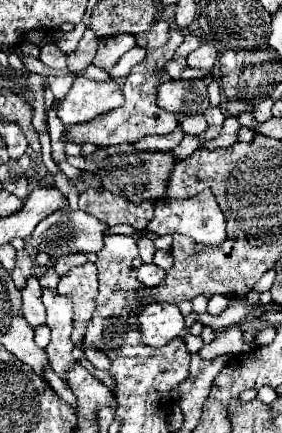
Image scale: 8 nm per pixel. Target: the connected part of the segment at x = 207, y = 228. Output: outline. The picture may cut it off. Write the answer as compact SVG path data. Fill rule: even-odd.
M204 190L192 198L176 200L176 198L164 198L162 202L154 204L154 218L146 226L146 230L154 234L184 234L194 238L200 244L206 246L220 246L226 240L226 218L210 190Z

